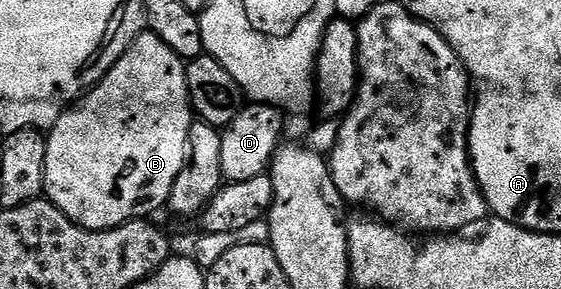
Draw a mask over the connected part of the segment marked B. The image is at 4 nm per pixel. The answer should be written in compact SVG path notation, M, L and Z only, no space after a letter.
M145 30L133 41L130 49L126 49L126 53L122 53L122 57L118 57L116 64L100 78L99 83L95 83L89 91L84 92L75 102L65 107L58 117L58 121L46 135L48 148L46 149L44 195L48 202L54 204L62 213L66 213L66 217L70 217L70 221L91 231L108 231L111 227L121 227L123 223L129 223L132 219L152 217L159 207L163 208L170 197L170 189L174 189L174 181L178 181L178 173L182 173L184 164L188 162L188 138L194 122L194 112L192 102L188 100L185 66L185 60L170 49L162 38L156 36L152 31Z

